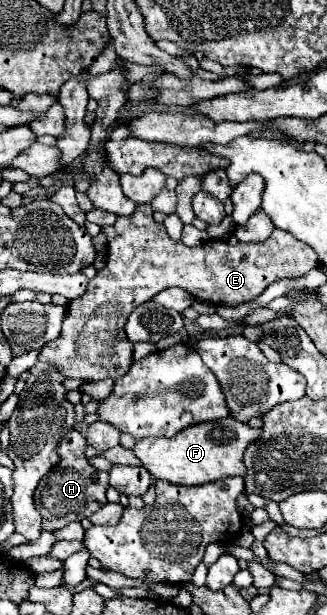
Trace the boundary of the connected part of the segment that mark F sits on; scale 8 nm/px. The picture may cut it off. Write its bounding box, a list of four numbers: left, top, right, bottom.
[133,416,259,486]

